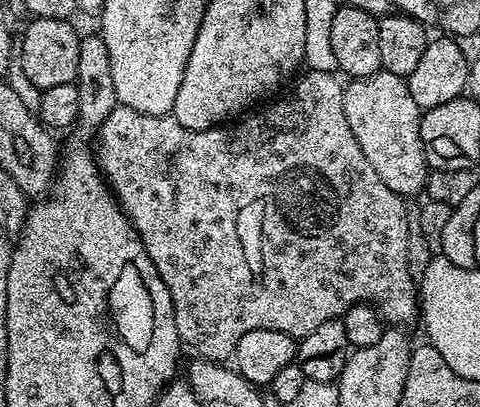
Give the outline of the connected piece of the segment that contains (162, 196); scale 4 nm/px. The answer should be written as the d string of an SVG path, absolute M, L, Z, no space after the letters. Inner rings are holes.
M306 71L303 74L298 82L295 80L289 86L290 93L283 92L274 99L279 101L271 100L262 107L267 109L259 108L233 123L215 125L212 129L185 129L180 127L173 115L153 117L120 103L112 115L102 121L101 129L97 130L96 160L102 176L114 190L126 217L133 223L144 251L148 251L148 259L152 259L160 279L164 279L164 287L168 287L179 342L185 348L187 345L195 349L198 352L195 354L207 361L229 362L236 351L240 335L248 331L284 331L284 335L301 339L308 335L308 331L320 327L320 323L339 320L356 303L374 306L387 326L419 324L418 285L415 274L414 277L410 274L412 217L406 214L407 202L399 193L384 187L384 179L372 171L372 163L368 163L364 151L360 151L360 143L356 143L352 127L348 127L348 115L344 115L343 82L338 82L334 73Z

